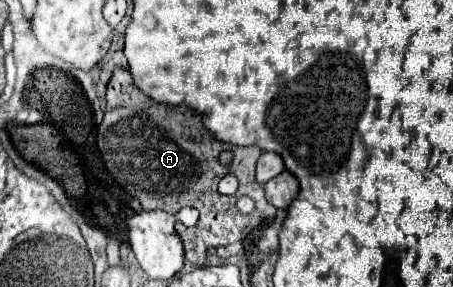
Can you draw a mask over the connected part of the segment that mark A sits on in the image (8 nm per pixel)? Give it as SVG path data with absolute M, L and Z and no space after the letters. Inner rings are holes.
M128 69L114 71L108 83L106 101L106 115L98 127L98 149L116 183L128 195L136 197L144 211L162 209L172 215L176 215L182 207L196 207L200 211L196 227L188 229L180 221L176 223L176 231L184 241L186 261L196 267L204 267L210 247L242 241L244 235L256 229L264 219L276 215L276 207L264 199L264 189L254 179L254 167L262 153L260 147L238 147L216 141L212 133L204 129L200 115L194 109L156 103L134 85ZM224 149L234 153L234 161L228 169L218 163L218 155ZM226 173L236 175L240 181L236 195L222 195L218 191L218 183ZM242 195L256 201L254 213L244 215L236 209L236 199Z

